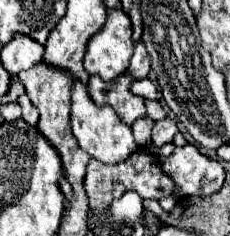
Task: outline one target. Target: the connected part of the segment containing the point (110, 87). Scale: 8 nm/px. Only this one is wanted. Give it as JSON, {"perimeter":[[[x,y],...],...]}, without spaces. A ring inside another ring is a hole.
{"perimeter":[[[123,73],[113,81],[101,81],[101,77],[91,77],[89,95],[97,105],[111,105],[123,123],[133,125],[133,121],[147,115],[147,99],[135,95],[131,91],[131,83],[133,77],[129,73]]]}

